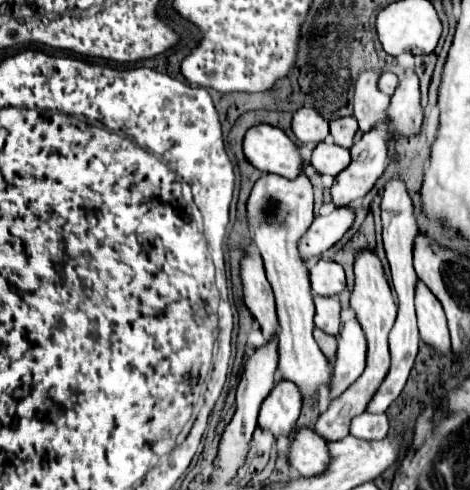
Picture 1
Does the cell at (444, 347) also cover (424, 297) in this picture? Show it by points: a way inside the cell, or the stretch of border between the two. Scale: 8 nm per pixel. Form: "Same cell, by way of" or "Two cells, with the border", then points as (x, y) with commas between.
Same cell, by way of (432, 322)

